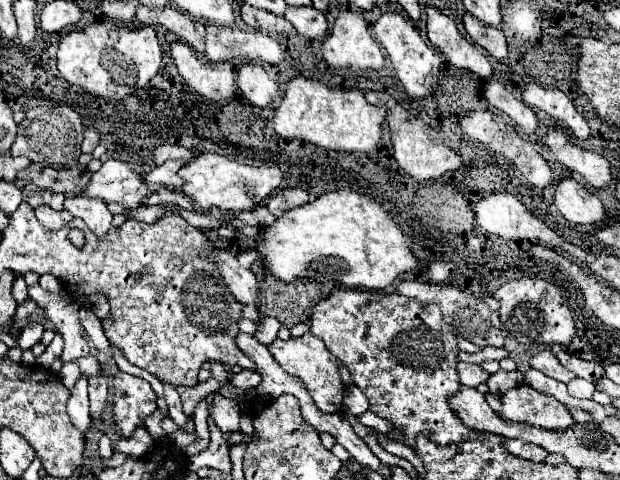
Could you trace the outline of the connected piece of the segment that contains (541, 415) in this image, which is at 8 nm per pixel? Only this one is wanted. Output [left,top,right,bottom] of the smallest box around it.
[500,385,574,431]

